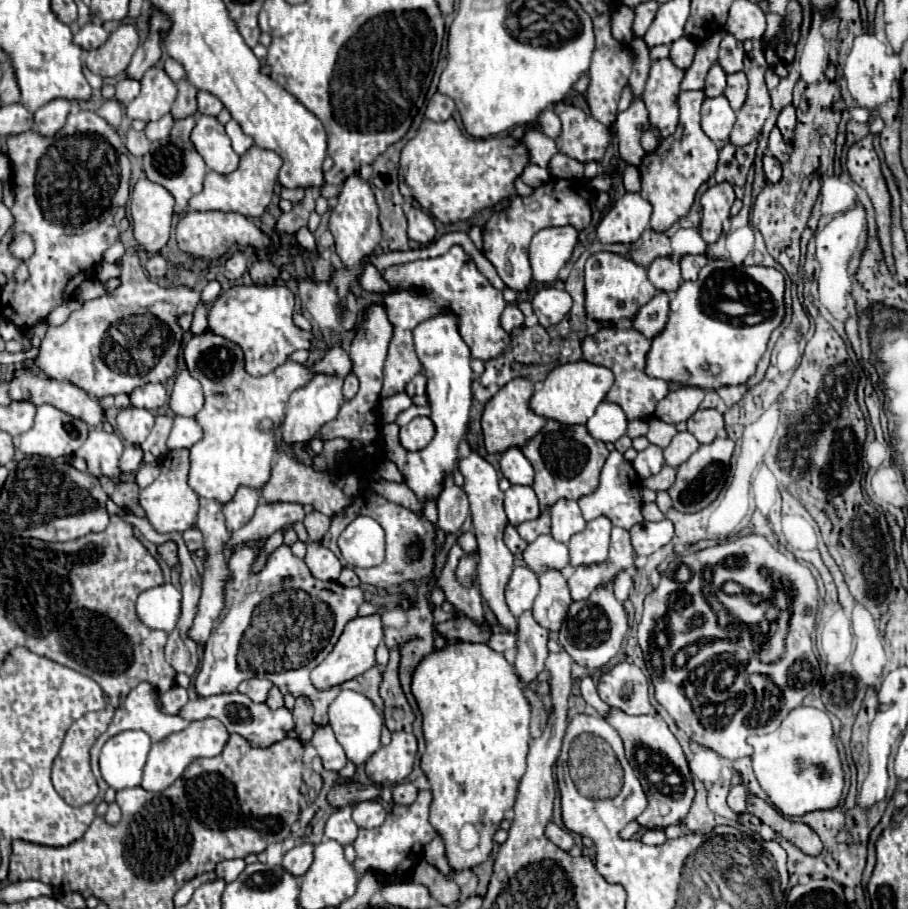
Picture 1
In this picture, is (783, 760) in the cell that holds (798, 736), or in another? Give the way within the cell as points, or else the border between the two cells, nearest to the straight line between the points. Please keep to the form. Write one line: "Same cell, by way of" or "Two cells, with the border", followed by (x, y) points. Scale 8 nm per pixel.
Same cell, by way of (790, 748)

